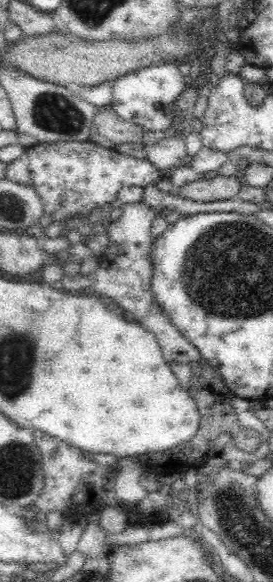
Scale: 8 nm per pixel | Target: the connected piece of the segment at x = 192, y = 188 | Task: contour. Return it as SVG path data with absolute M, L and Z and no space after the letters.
M217 175L210 179L199 177L182 185L179 188L179 195L198 202L226 200L238 194L243 180L235 175L230 177Z

